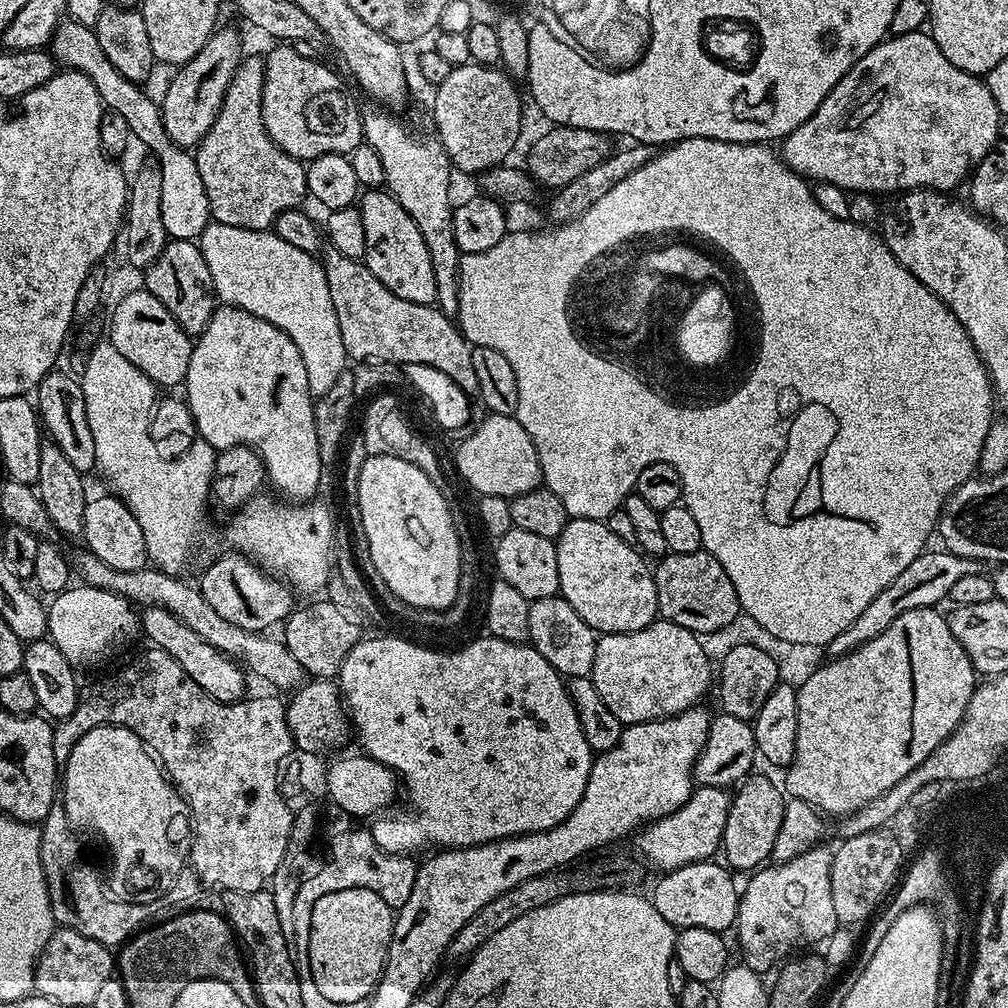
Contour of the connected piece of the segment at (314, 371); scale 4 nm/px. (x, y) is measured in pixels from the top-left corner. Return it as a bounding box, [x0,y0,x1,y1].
[198,222,349,397]

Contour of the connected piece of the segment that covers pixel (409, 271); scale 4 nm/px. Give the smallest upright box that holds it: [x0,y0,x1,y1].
[358,190,436,304]

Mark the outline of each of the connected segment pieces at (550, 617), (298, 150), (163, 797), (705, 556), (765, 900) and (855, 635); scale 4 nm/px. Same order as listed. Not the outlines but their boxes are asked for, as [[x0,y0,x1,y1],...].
[[528,594,598,678],[262,46,364,162],[62,724,194,888],[655,550,741,634],[734,846,838,974],[826,550,986,658]]

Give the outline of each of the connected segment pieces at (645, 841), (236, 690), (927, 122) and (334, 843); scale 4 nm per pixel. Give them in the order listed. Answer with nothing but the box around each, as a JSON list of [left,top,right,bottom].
[[635,787,732,873],[138,604,245,704],[782,31,1001,198],[270,828,417,920]]

